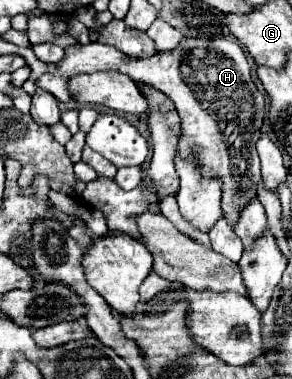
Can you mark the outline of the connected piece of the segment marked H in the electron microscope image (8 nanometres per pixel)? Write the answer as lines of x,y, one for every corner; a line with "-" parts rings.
183,39
173,51
163,51
139,61
127,59
111,45
77,43
74,47
65,49
65,59
61,59
61,63
41,63
39,67
29,67
31,77
23,85
29,95
35,93
35,83
43,73
59,71
61,77
69,77
109,69
121,71
133,81
149,83
155,89
163,91
175,103
175,109
181,117
181,135
177,145
179,157
185,159
189,155
195,155
203,177
221,179
223,217
227,219
229,227
235,229
233,223
237,223
241,207
245,207
245,203
249,203
249,199
257,195
257,187
261,183
259,155
255,145
261,133
265,109
263,95
259,93
249,75
247,57
237,43
227,39

